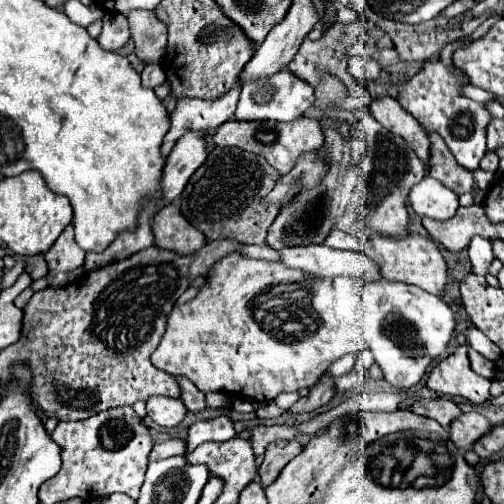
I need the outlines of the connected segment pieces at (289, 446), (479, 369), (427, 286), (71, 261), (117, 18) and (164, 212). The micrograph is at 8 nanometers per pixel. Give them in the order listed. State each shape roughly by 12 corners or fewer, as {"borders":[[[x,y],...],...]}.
{"borders":[[[299,441],[271,443],[259,467],[263,487],[301,453]],[[469,347],[471,369],[485,379],[497,371],[493,361]],[[373,235],[383,279],[443,295],[447,265],[429,237]],[[73,225],[45,255],[47,287],[67,285],[67,273],[81,267],[85,251]],[[105,13],[97,43],[117,51],[129,41],[129,23],[121,13]],[[173,203],[155,213],[157,247],[195,253],[207,243]]]}

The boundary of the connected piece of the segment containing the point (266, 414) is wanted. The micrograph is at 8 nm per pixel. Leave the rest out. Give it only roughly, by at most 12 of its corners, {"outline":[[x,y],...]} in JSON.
{"outline":[[273,401],[261,403],[259,419],[283,415]]}

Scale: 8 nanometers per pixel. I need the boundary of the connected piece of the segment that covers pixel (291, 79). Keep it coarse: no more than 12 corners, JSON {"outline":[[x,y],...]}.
{"outline":[[289,69],[243,83],[237,121],[299,119],[313,87]]}

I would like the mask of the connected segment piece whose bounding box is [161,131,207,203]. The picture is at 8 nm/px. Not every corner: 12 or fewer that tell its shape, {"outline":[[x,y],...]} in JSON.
{"outline":[[205,131],[185,133],[161,179],[167,203],[207,159]]}

